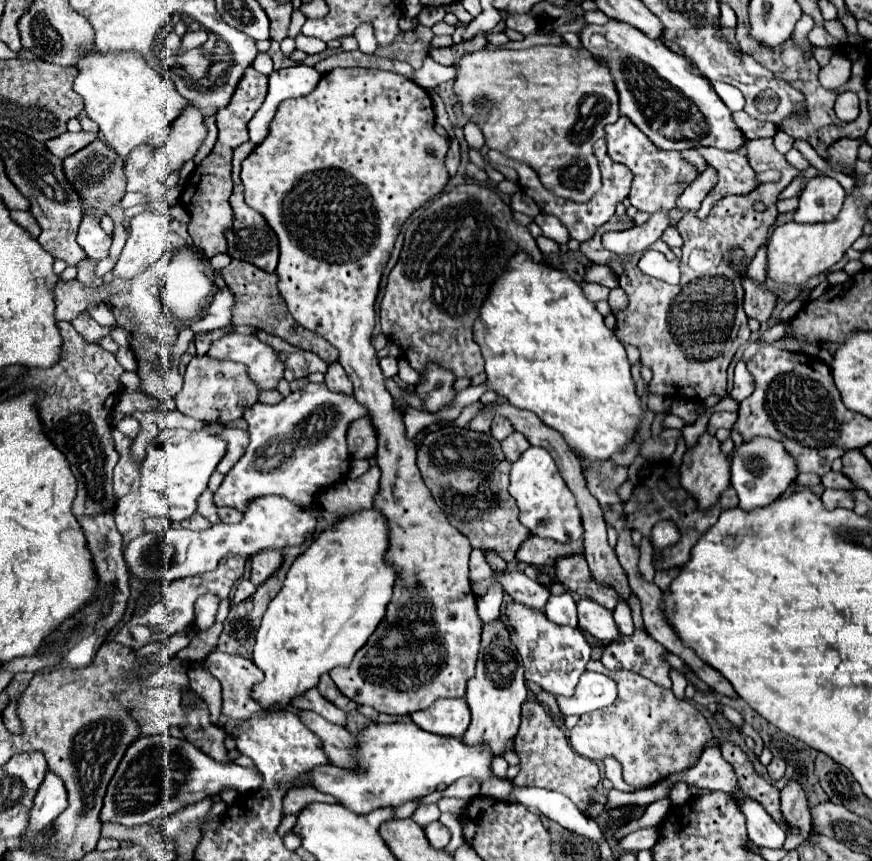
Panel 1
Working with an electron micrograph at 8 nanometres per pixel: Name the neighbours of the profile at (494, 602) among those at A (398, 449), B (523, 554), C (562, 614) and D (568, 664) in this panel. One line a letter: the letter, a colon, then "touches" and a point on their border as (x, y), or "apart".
A: touches (477, 612)
B: apart
C: apart
D: touches (502, 608)

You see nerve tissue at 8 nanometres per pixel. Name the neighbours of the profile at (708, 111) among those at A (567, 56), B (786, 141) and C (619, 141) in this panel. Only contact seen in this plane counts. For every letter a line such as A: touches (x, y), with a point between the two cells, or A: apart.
A: touches (610, 74)
B: apart
C: touches (647, 136)

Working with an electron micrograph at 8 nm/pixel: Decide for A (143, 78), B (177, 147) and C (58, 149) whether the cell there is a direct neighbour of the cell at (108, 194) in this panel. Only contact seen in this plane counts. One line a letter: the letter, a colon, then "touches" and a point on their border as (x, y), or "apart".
A: touches (116, 152)
B: apart
C: touches (80, 149)

